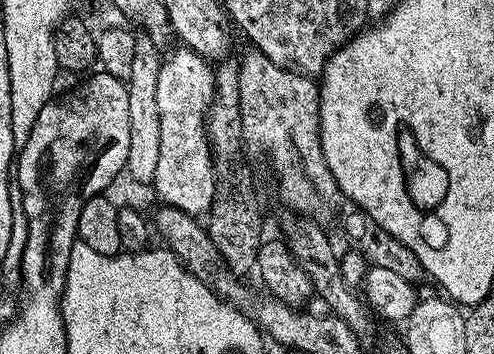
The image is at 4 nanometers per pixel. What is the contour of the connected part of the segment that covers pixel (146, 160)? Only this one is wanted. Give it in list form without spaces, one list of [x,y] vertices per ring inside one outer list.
[[[137,36],[134,43],[134,67],[130,67],[130,75],[126,78],[130,95],[130,155],[126,166],[127,176],[132,176],[140,185],[152,185],[154,171],[158,171],[158,150],[162,143],[162,119],[158,119],[158,75],[160,74],[161,50],[148,36]]]

